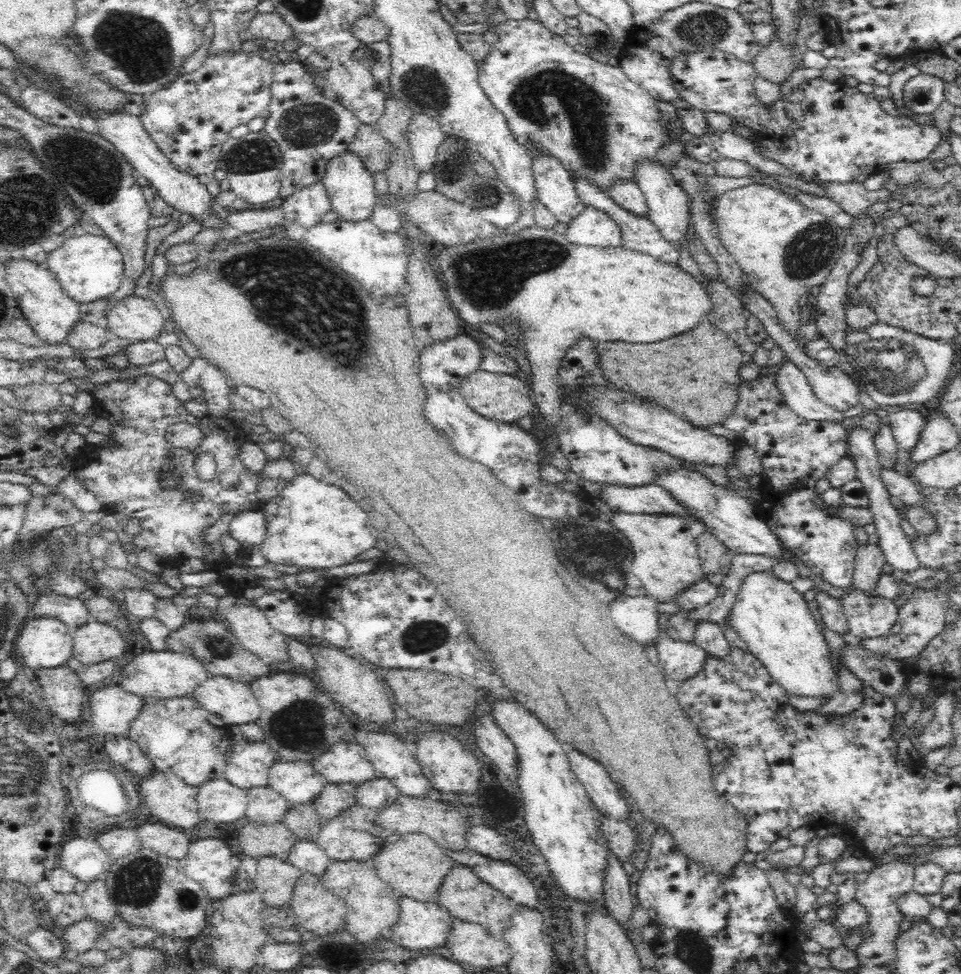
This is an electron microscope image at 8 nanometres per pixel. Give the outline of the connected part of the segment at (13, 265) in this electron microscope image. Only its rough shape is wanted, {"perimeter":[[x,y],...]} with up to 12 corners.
{"perimeter":[[11,258],[5,279],[44,344],[81,320],[46,263]]}

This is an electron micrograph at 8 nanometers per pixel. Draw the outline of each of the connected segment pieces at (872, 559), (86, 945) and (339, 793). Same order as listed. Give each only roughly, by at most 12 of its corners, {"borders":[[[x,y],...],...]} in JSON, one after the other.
{"borders":[[[879,545],[858,546],[852,586],[875,596],[886,560]],[[84,918],[65,926],[60,937],[68,950],[88,952],[105,930]],[[328,783],[313,805],[324,821],[357,804],[352,784]]]}

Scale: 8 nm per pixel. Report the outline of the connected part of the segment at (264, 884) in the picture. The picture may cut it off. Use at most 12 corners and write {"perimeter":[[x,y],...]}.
{"perimeter":[[257,859],[254,886],[268,907],[284,907],[303,871]]}

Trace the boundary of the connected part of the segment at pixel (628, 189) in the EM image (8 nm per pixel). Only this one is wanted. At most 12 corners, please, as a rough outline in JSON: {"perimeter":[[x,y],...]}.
{"perimeter":[[620,180],[607,192],[624,210],[643,216],[648,201],[636,181]]}

